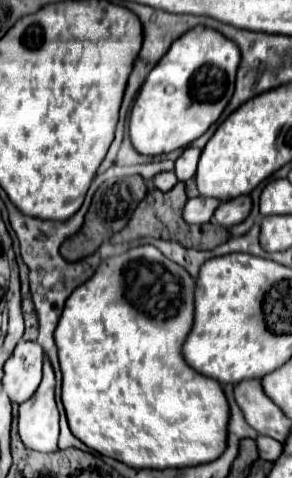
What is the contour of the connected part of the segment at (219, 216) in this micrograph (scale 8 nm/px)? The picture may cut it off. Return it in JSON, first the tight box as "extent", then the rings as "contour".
{"extent":[214,196,252,228],"contour":[[[238,196],[238,198],[232,198],[232,200],[226,200],[222,202],[216,212],[214,212],[214,222],[218,222],[220,226],[224,228],[230,228],[230,226],[236,226],[240,224],[252,210],[252,200],[250,196]]]}

